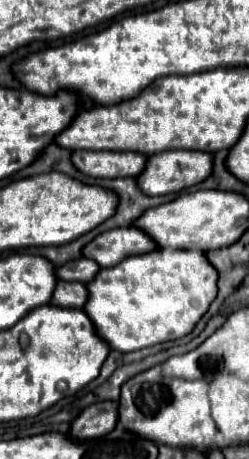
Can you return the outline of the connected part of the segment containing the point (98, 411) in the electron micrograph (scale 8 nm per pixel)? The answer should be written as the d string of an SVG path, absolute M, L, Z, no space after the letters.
M99 402L85 408L71 424L69 436L77 442L101 438L117 424L117 402Z

